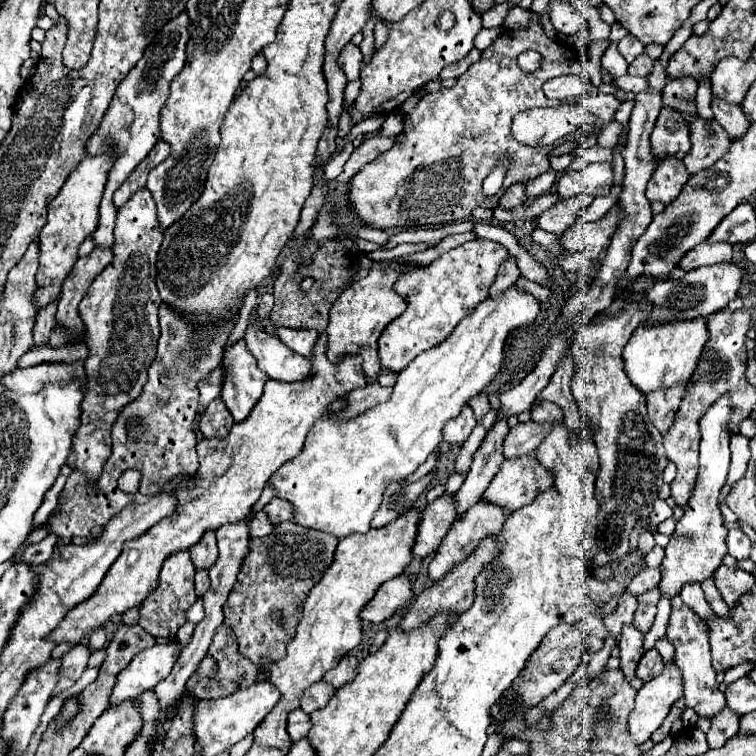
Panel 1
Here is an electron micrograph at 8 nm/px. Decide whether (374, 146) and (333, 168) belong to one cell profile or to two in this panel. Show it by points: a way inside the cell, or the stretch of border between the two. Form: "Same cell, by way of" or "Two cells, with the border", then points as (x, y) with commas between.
Two cells, with the border (334, 184), (335, 179), (342, 173), (344, 164), (346, 164), (346, 162), (350, 159), (350, 156), (352, 155), (352, 152), (354, 152), (354, 149)

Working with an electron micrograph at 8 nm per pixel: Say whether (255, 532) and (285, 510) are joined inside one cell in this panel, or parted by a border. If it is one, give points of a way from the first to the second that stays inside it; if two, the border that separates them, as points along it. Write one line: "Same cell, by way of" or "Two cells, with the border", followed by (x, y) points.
Two cells, with the border (263, 509), (267, 512), (267, 517), (270, 517), (270, 520), (273, 523), (276, 523), (277, 525)

